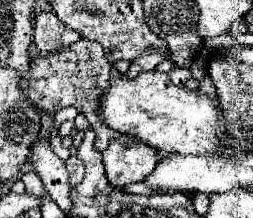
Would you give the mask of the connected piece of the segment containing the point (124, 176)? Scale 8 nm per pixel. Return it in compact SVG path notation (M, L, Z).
M141 139L133 145L121 145L121 141L109 141L103 153L105 175L111 187L121 187L125 183L143 181L157 165L159 153Z

